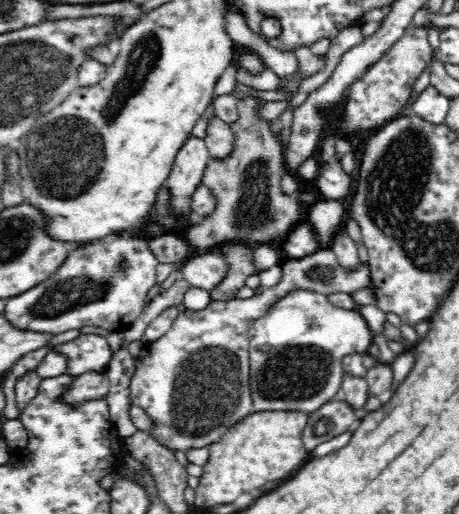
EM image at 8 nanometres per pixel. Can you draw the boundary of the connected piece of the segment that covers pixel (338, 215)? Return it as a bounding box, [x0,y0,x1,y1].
[304,198,346,247]

